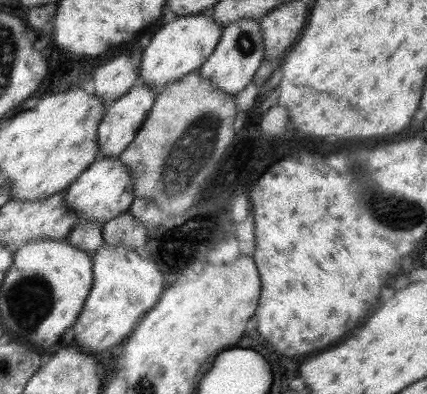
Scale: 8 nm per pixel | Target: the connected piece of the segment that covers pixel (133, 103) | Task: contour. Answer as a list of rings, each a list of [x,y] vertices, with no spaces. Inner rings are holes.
[[[138,82],[109,105],[98,127],[96,161],[105,156],[119,156],[126,150],[149,116],[155,100],[153,88]]]

